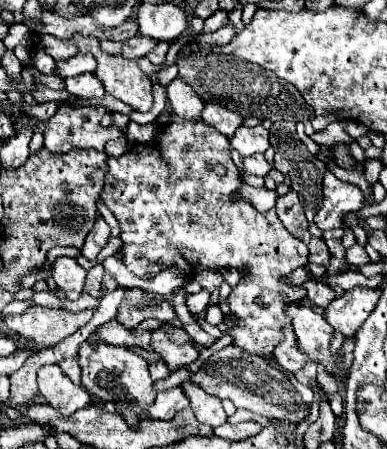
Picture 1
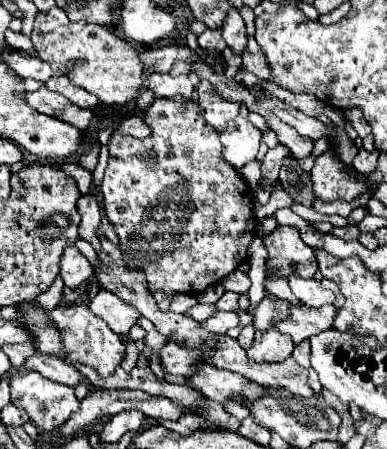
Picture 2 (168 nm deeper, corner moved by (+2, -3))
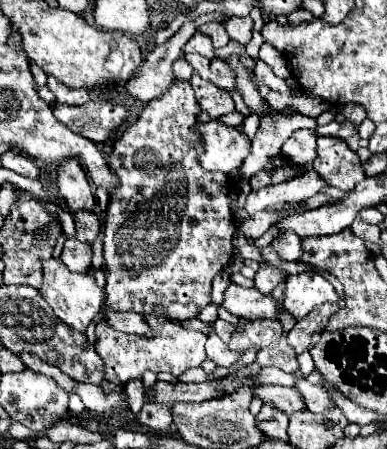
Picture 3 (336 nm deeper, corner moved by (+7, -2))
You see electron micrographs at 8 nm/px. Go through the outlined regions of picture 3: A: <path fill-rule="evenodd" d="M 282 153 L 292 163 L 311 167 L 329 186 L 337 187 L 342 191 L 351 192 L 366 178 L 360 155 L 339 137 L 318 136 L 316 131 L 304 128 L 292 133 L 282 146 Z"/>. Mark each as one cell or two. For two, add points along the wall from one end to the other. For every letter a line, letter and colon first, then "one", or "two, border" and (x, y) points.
A: two, border (318, 136), (315, 142), (315, 156), (311, 166)

